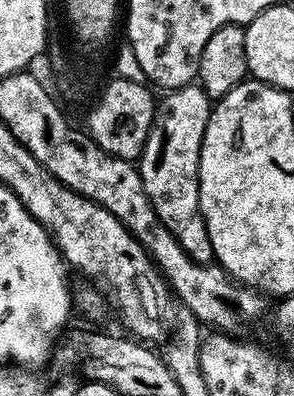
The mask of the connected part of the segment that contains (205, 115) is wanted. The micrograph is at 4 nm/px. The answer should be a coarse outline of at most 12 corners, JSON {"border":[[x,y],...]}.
{"border":[[165,91],[138,161],[178,246],[213,263],[200,151],[213,101]]}

